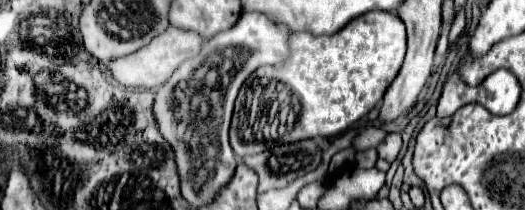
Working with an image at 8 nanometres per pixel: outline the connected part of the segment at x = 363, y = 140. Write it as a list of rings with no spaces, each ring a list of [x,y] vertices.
[[[368,126],[358,136],[355,137],[352,145],[356,151],[374,148],[384,140],[386,134],[386,131],[382,128]]]

